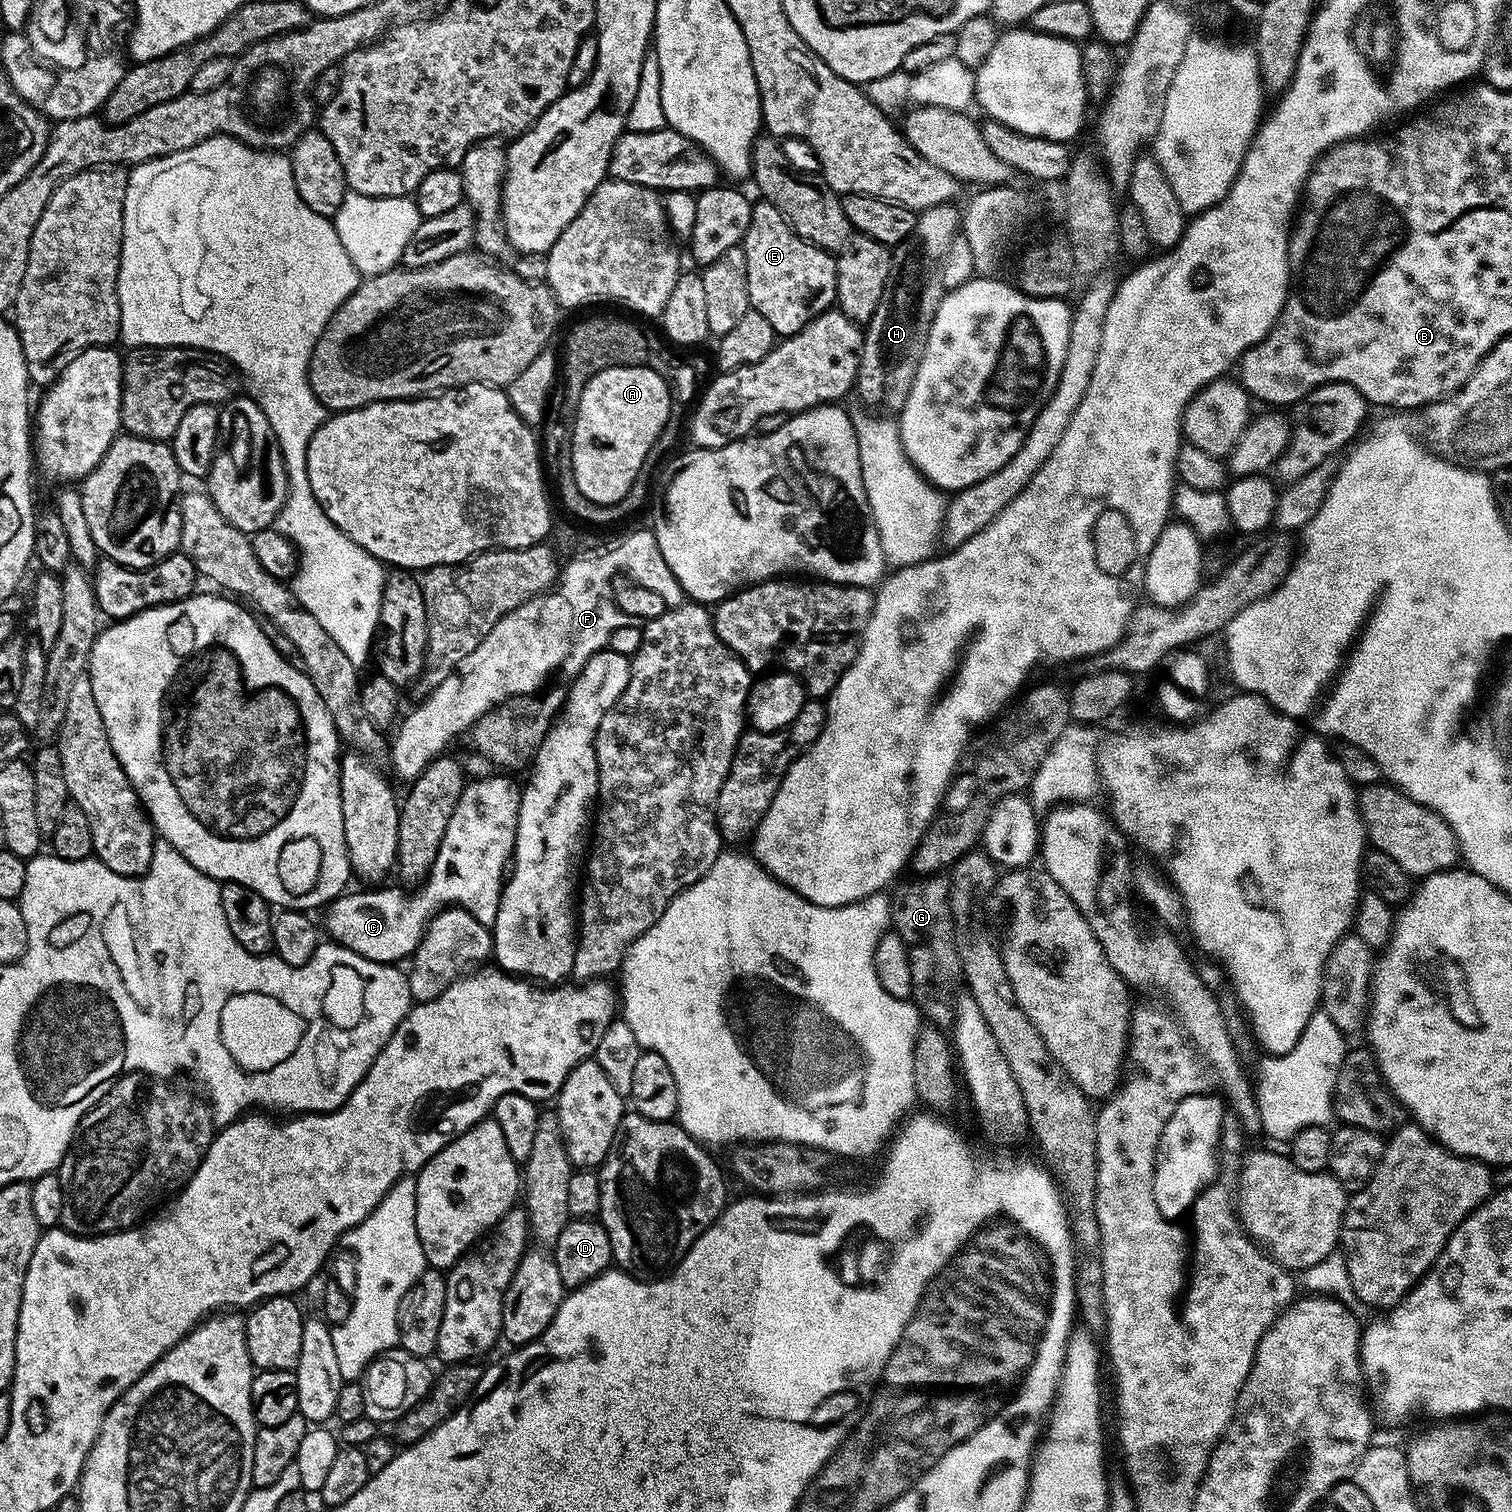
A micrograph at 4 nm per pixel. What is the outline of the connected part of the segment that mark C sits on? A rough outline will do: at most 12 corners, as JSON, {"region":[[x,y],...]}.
{"region":[[518,788],[462,794],[418,890],[345,891],[323,931],[407,961],[442,908],[495,924]]}

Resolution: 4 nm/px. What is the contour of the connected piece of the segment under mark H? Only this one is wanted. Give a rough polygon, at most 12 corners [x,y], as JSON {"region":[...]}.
{"region":[[924,209],[892,248],[855,394],[899,413],[942,299],[962,212]]}

